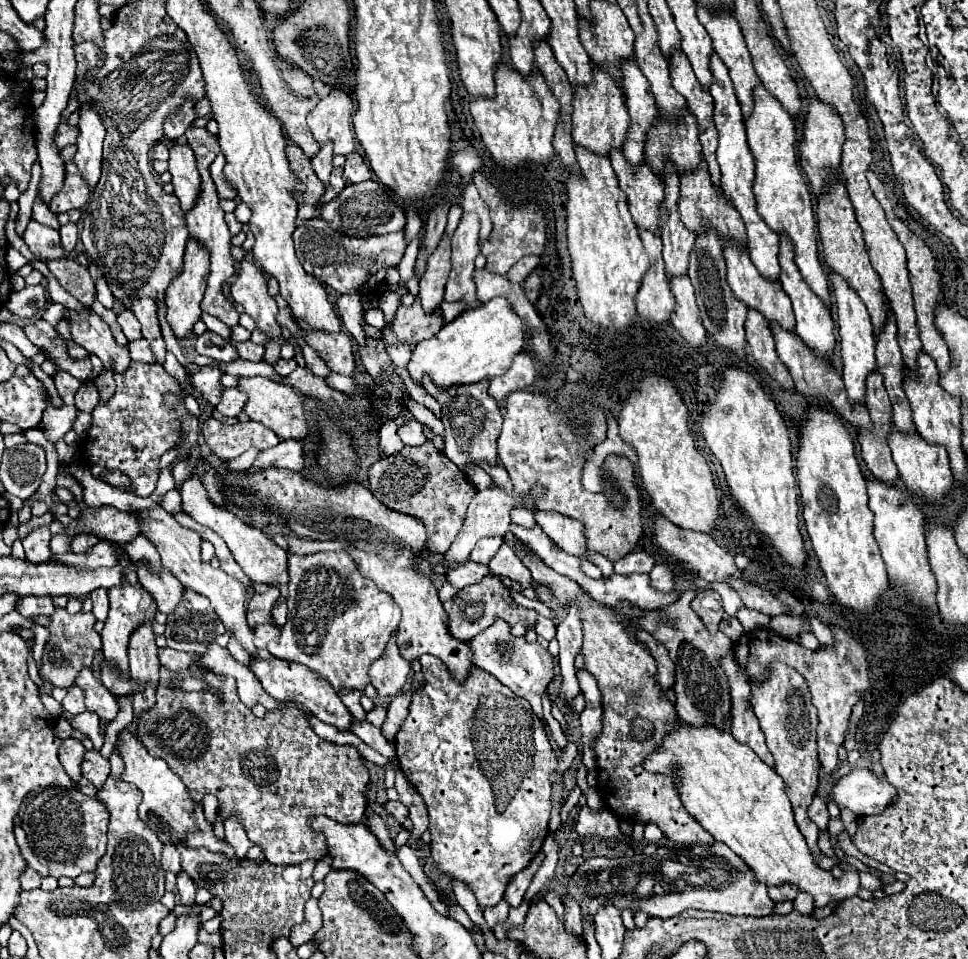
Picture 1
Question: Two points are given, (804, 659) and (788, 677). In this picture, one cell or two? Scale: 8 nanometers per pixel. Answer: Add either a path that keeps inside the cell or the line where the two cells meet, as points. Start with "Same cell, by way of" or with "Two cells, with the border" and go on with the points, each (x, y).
Two cells, with the border (761, 681), (767, 677), (768, 665), (772, 665), (774, 661), (783, 661), (784, 665), (792, 666), (805, 677), (811, 694)

